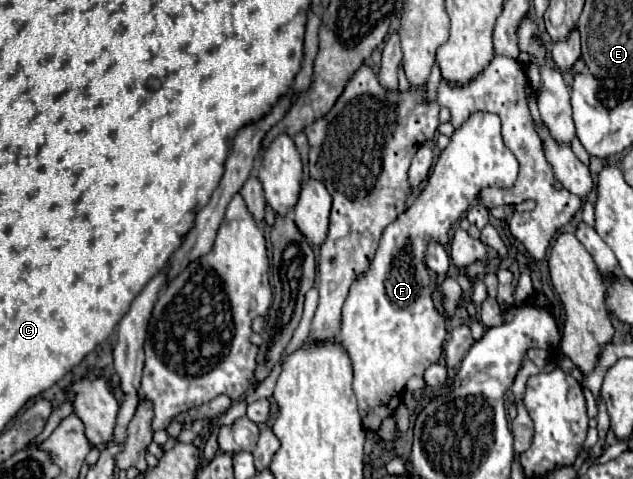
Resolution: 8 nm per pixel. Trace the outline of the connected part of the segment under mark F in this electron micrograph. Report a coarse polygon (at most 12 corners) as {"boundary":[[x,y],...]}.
{"boundary":[[499,116],[455,130],[419,198],[385,228],[343,306],[363,428],[443,354],[427,288],[485,186],[519,164]]}

